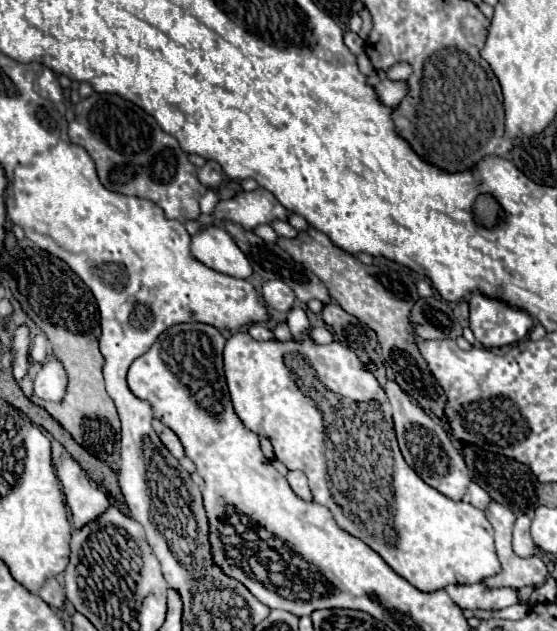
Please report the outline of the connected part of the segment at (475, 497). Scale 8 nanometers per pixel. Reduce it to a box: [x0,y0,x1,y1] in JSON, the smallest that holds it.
[464,482,492,510]

